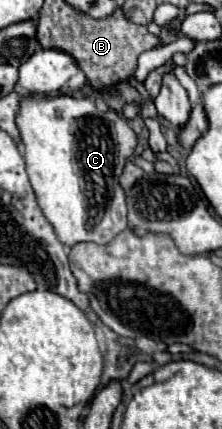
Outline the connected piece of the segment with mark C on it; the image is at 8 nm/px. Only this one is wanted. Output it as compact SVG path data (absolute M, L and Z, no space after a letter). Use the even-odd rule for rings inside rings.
M25 96L17 114L17 126L27 160L27 174L35 190L37 202L45 218L55 228L57 238L69 248L79 242L109 244L117 234L127 228L127 198L123 188L119 186L119 176L127 158L135 150L137 138L127 120L113 110L107 110L105 114L95 112L97 108L89 98Z

